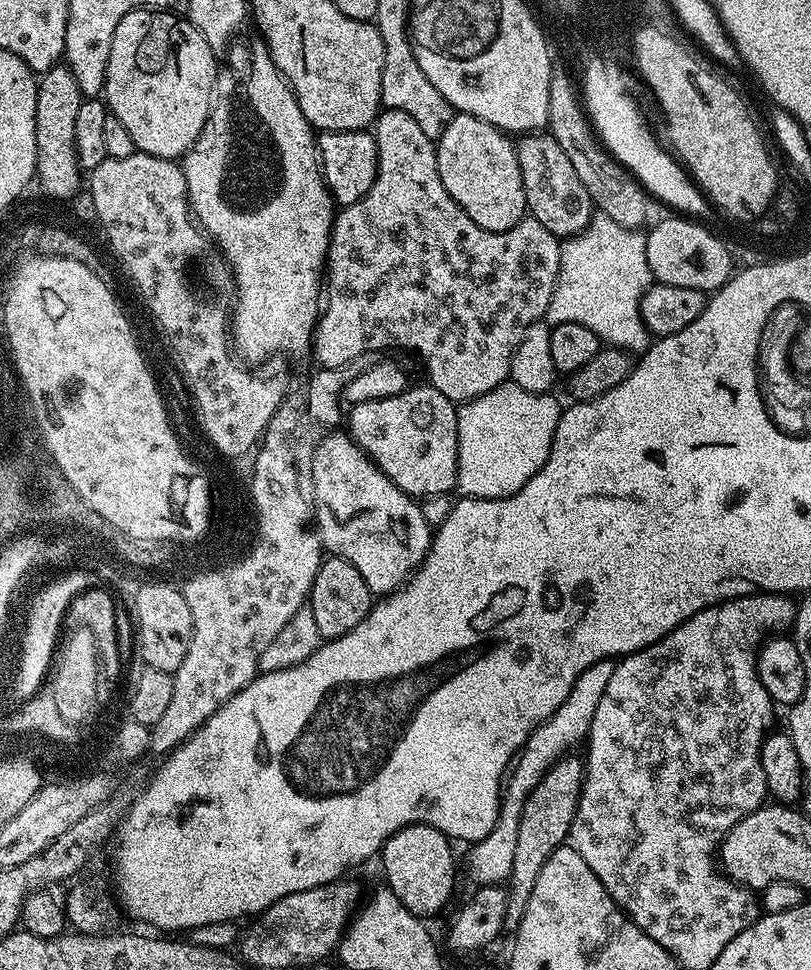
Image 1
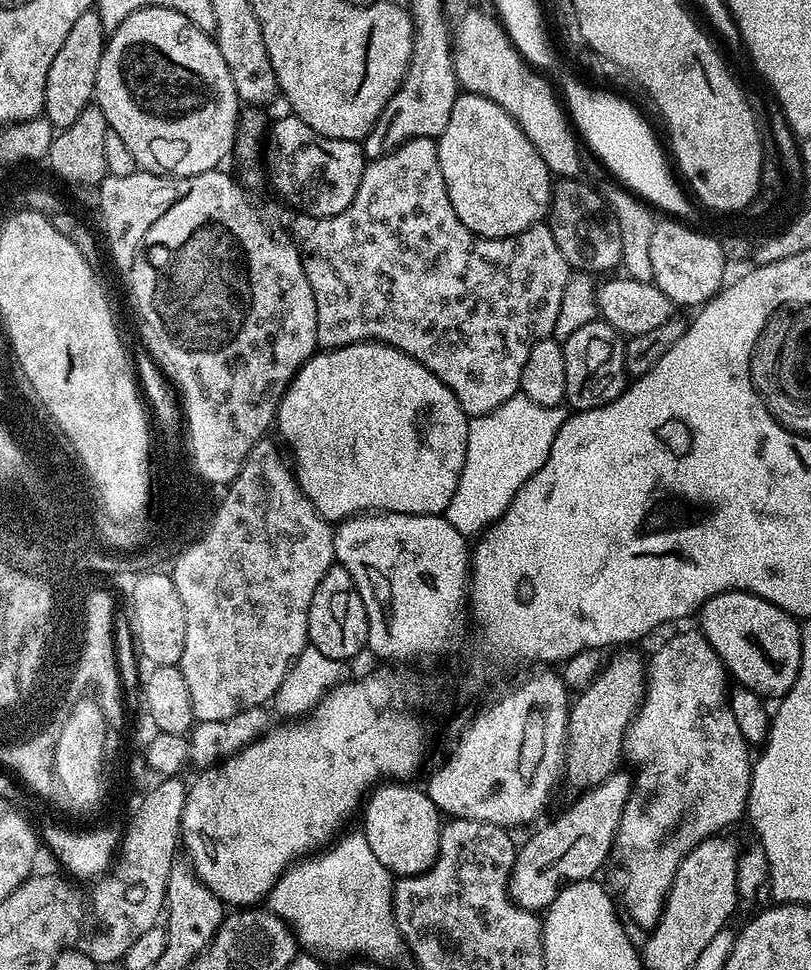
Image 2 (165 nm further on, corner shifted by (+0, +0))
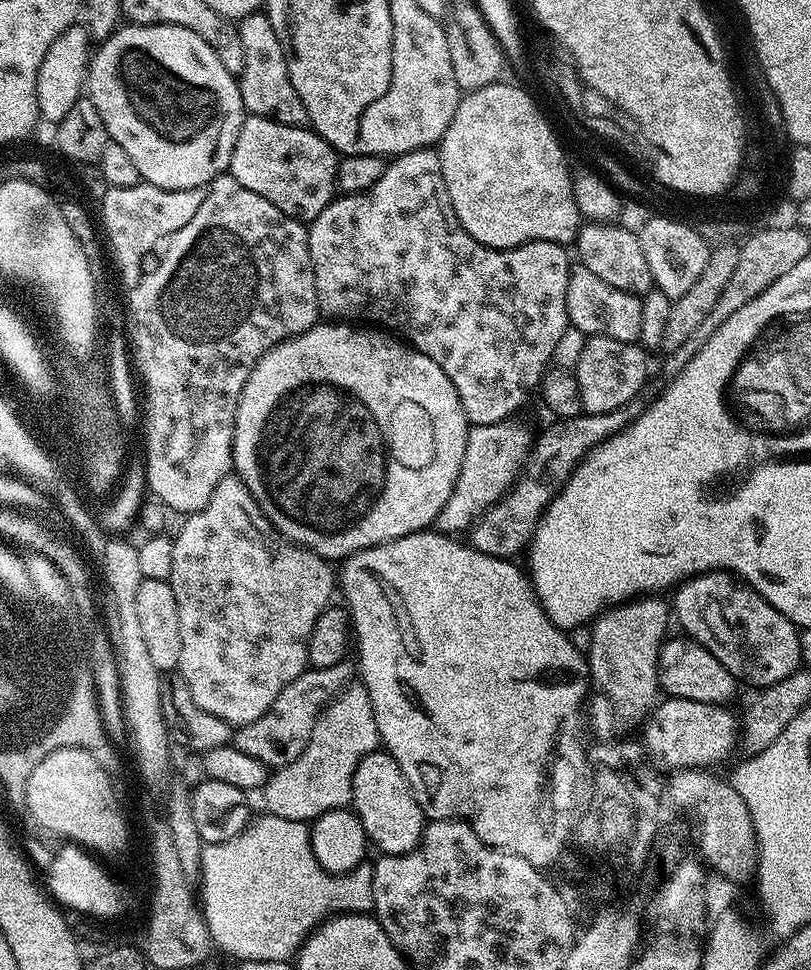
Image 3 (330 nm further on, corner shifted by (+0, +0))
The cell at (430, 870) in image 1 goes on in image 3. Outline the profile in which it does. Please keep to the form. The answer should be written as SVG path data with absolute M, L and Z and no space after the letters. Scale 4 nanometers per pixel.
M387 750L366 754L353 774L351 807L362 822L371 847L381 848L386 856L406 854L418 846L424 833L426 817L406 774Z

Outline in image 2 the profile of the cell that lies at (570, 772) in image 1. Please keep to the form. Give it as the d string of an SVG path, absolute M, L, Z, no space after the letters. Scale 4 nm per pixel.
M616 650L605 659L604 666L590 686L586 686L579 693L580 696L571 701L568 709L568 738L562 752L562 772L566 777L566 784L575 790L583 790L598 786L607 776L617 771L622 764L624 752L624 735L628 724L636 717L644 701L646 691L646 660L640 657L636 650Z

